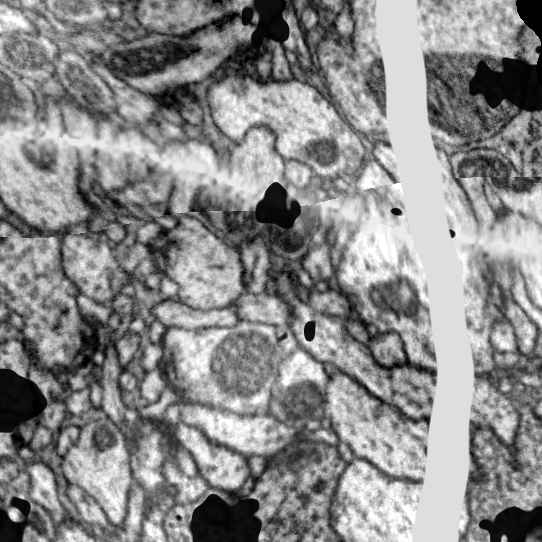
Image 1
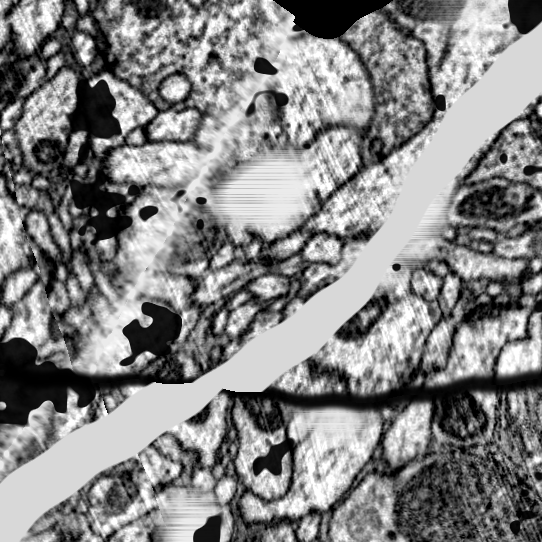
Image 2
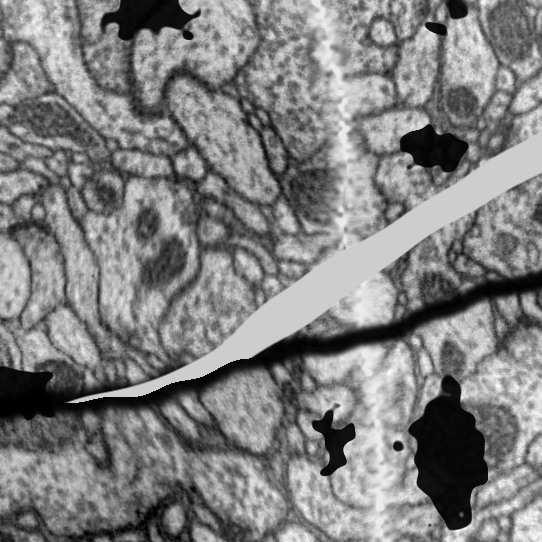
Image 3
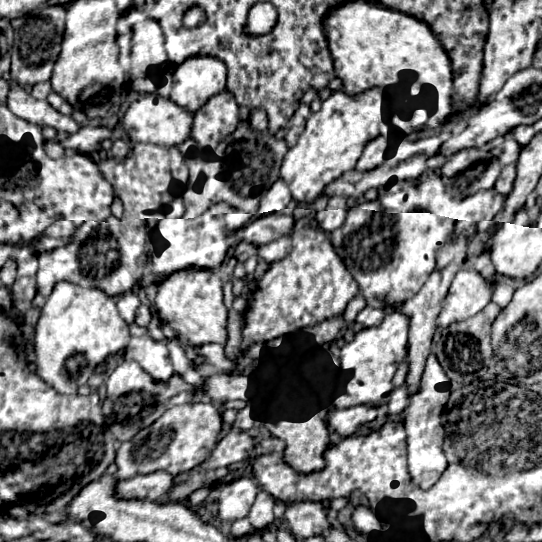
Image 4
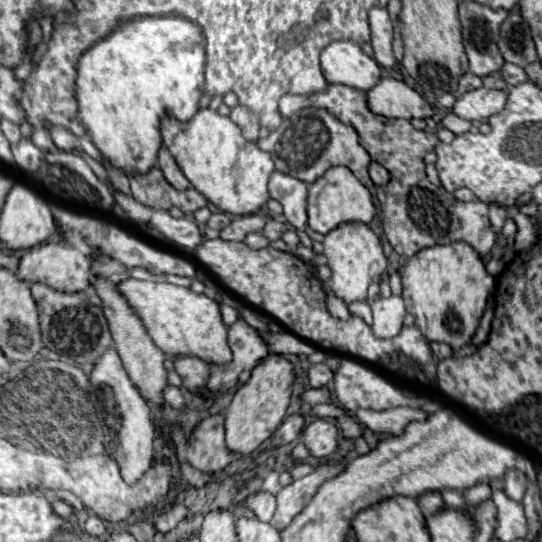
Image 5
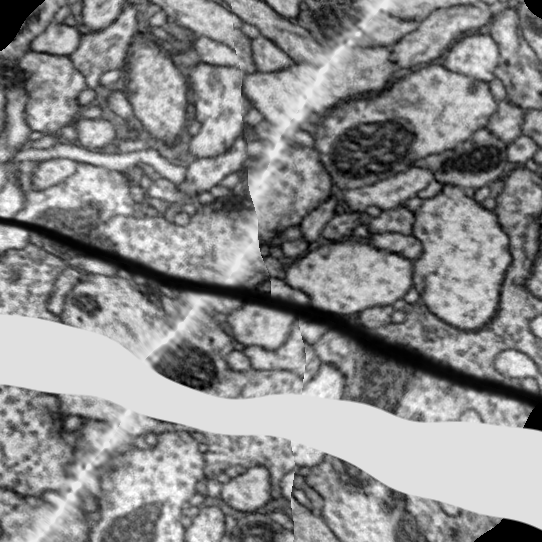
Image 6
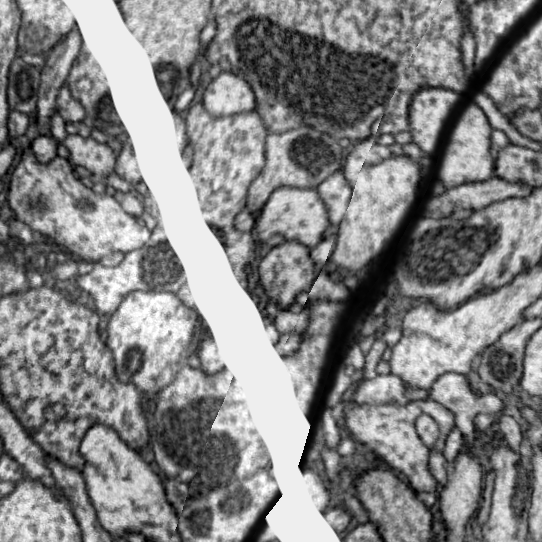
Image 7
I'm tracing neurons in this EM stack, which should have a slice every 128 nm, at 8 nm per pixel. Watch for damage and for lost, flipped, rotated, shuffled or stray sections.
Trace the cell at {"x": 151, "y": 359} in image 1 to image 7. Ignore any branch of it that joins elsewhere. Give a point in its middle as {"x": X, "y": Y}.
{"x": 244, "y": 223}

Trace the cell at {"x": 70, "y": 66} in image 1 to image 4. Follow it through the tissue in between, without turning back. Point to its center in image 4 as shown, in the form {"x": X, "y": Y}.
{"x": 181, "y": 438}

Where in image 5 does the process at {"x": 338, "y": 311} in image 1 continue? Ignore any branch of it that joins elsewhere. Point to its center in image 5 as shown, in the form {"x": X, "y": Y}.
{"x": 184, "y": 231}

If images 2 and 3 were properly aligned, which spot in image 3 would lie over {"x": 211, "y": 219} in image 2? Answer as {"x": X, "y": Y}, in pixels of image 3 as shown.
{"x": 305, "y": 182}

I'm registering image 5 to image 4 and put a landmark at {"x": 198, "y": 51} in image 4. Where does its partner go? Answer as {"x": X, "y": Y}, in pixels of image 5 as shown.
{"x": 338, "y": 36}

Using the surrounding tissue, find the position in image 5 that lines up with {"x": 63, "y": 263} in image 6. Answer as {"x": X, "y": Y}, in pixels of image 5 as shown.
{"x": 440, "y": 368}

